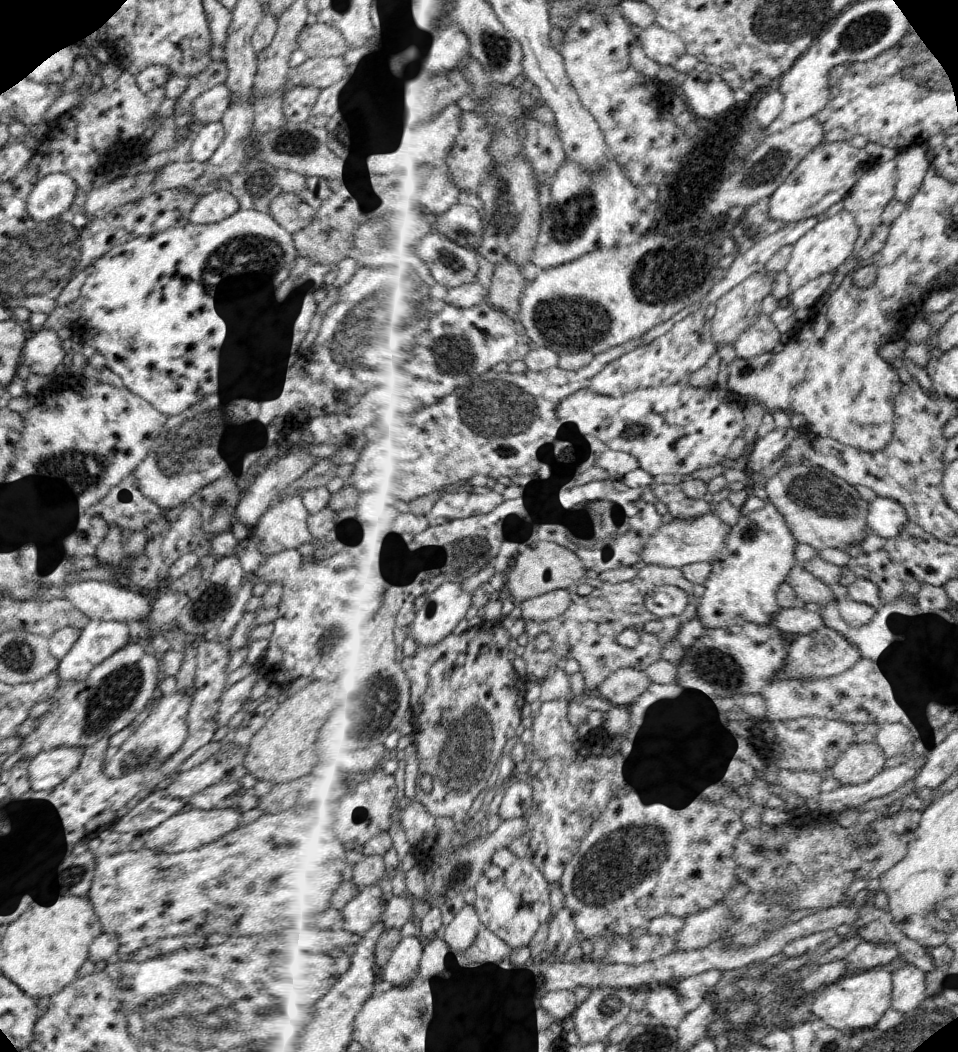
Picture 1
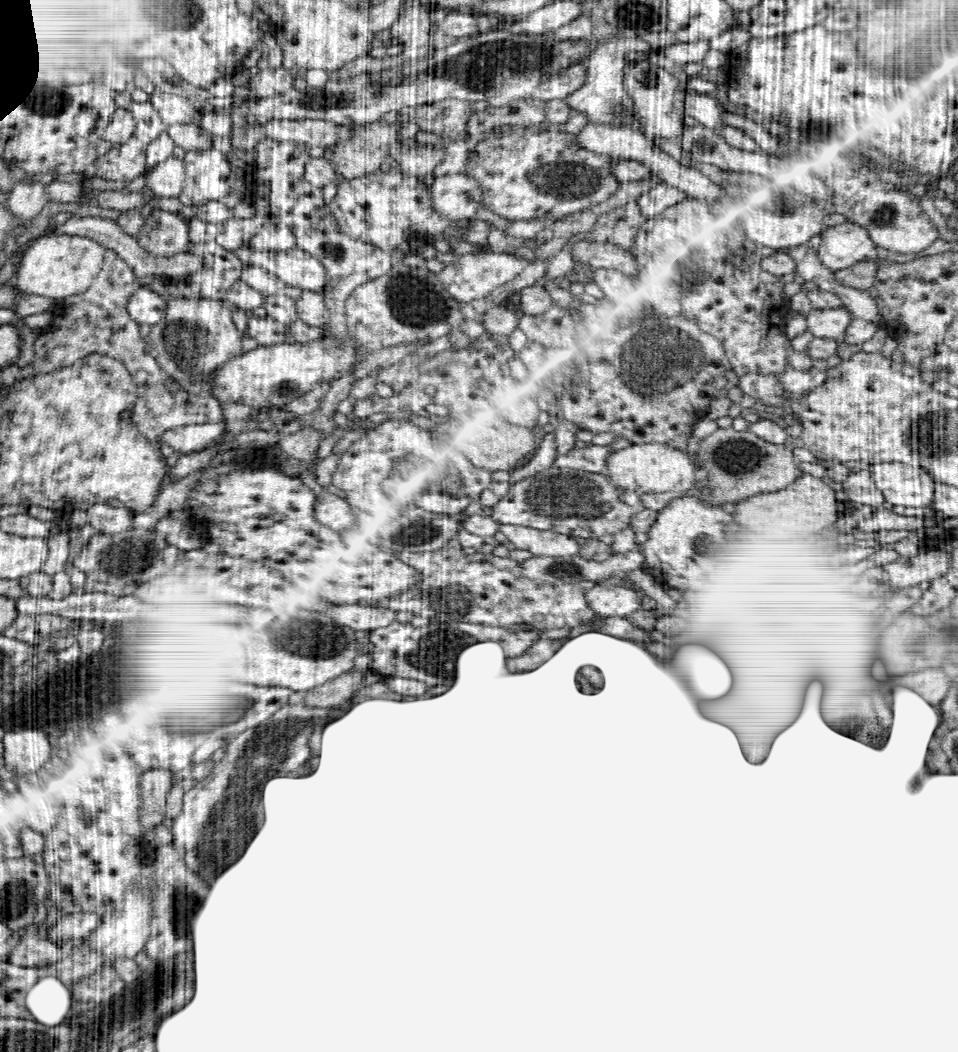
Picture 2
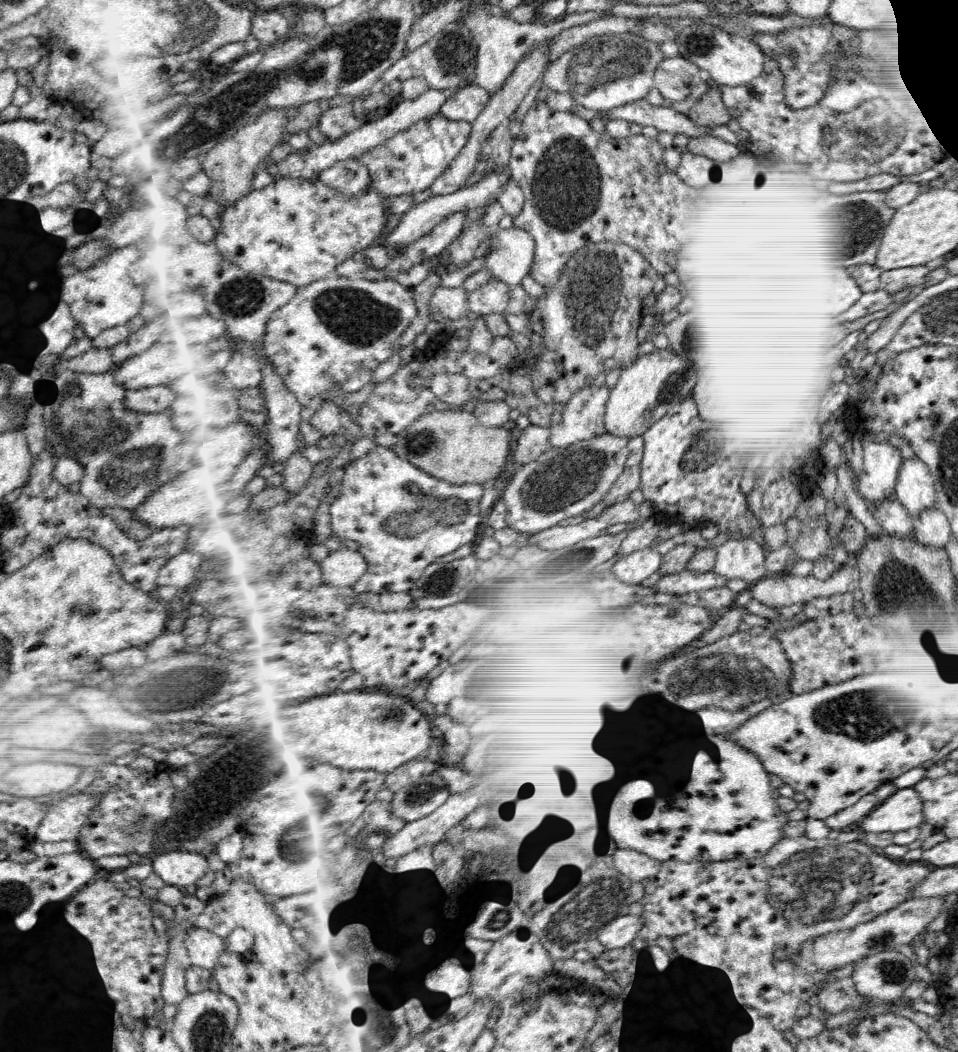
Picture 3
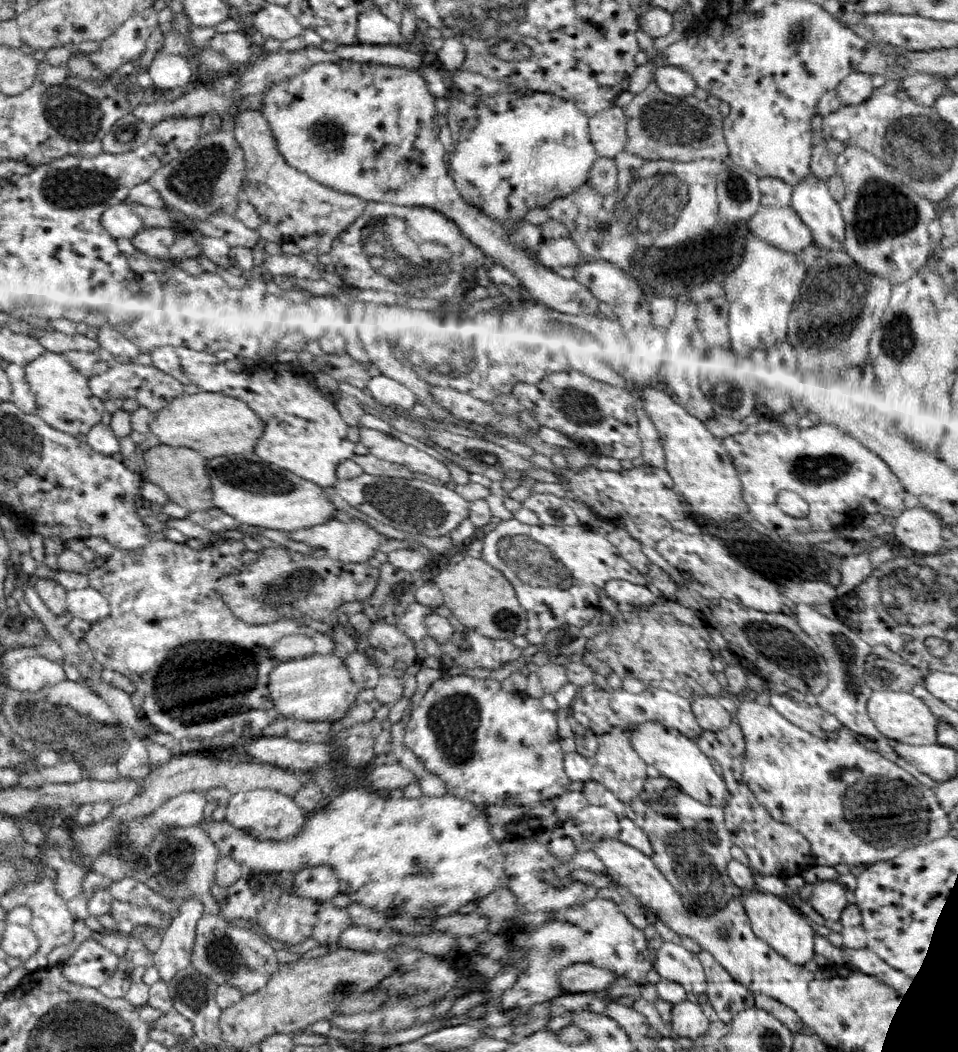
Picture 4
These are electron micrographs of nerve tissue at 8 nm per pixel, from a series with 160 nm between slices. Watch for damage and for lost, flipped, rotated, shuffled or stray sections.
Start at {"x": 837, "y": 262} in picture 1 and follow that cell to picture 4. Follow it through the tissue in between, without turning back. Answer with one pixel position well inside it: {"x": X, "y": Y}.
{"x": 899, "y": 716}

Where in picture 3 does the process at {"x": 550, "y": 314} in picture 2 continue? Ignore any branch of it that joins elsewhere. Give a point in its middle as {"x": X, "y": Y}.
{"x": 494, "y": 297}

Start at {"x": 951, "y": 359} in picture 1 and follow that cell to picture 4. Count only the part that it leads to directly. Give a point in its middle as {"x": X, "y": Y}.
{"x": 828, "y": 899}

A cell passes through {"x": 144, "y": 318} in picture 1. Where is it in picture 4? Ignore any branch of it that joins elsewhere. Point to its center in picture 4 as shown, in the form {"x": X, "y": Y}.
{"x": 523, "y": 149}

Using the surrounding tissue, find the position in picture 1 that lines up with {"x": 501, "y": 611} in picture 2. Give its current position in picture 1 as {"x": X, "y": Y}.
{"x": 437, "y": 419}

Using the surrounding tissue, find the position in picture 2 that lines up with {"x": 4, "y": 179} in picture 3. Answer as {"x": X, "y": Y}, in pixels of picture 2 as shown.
{"x": 181, "y": 24}

